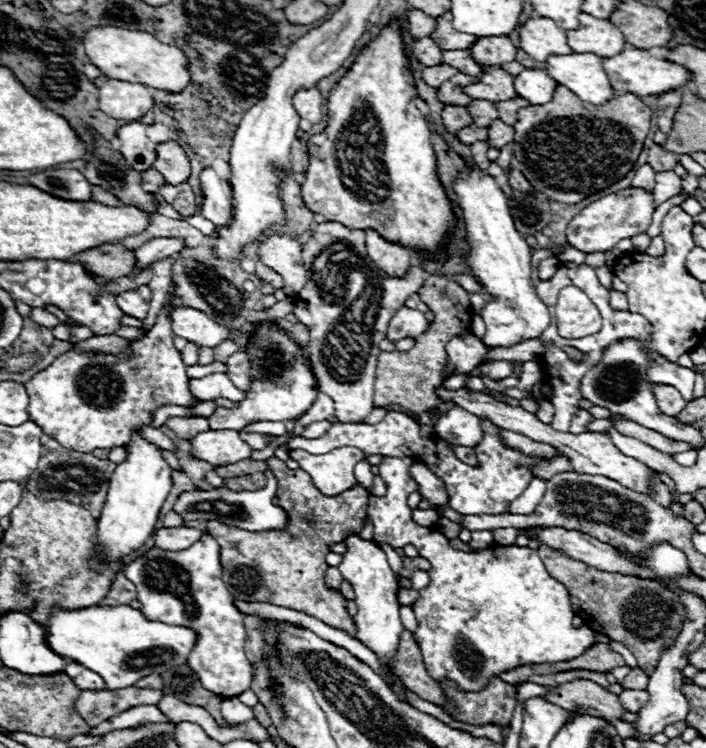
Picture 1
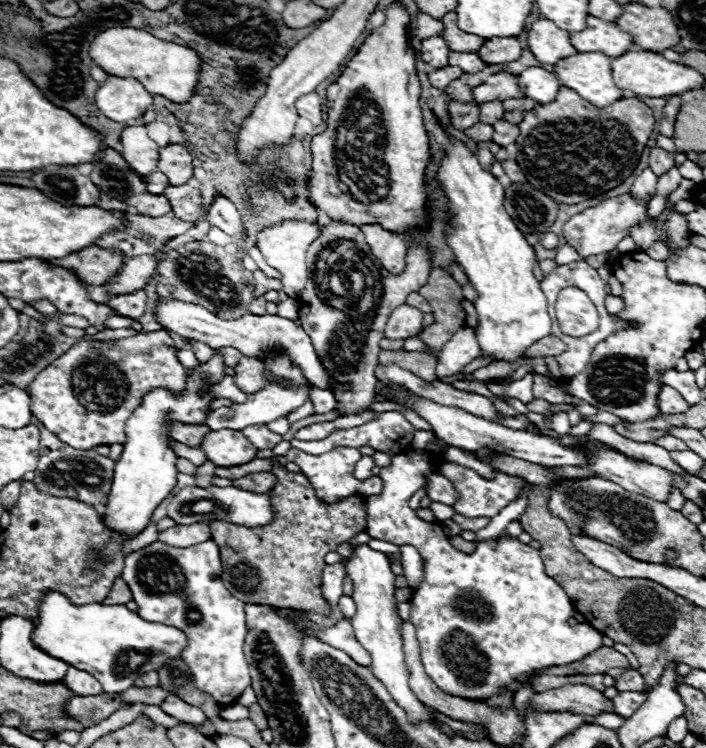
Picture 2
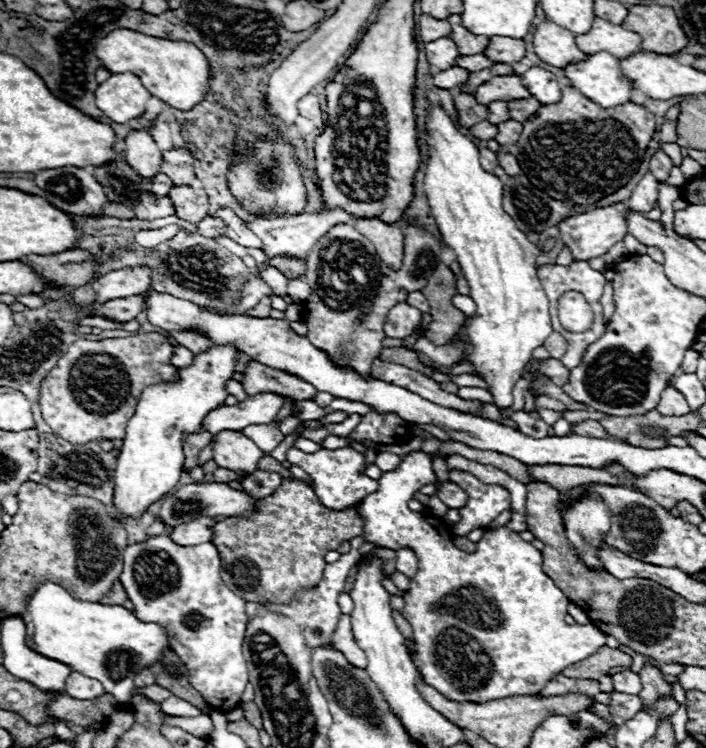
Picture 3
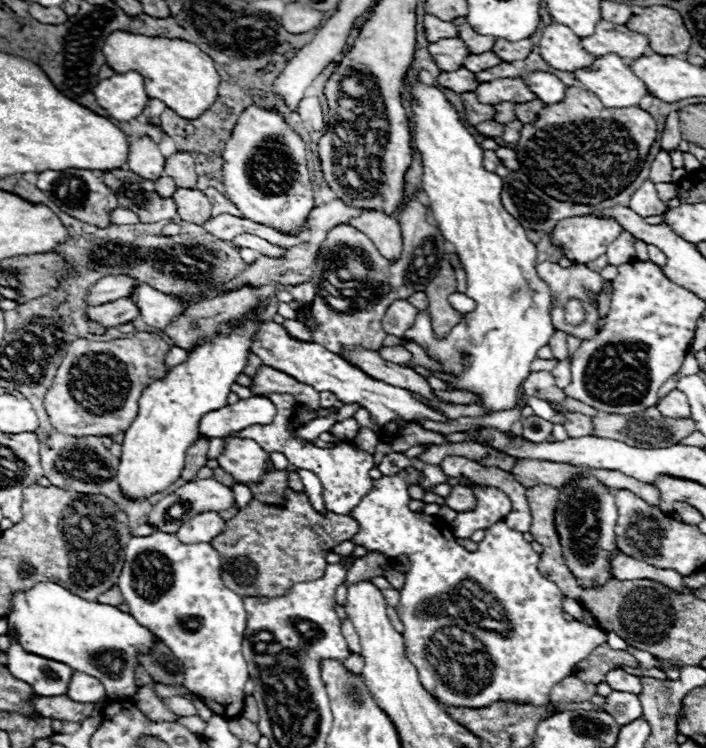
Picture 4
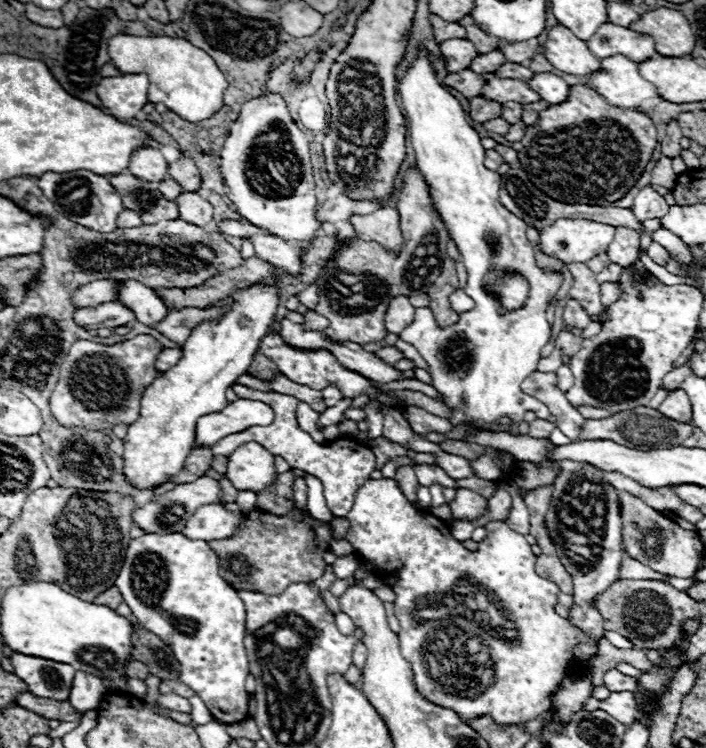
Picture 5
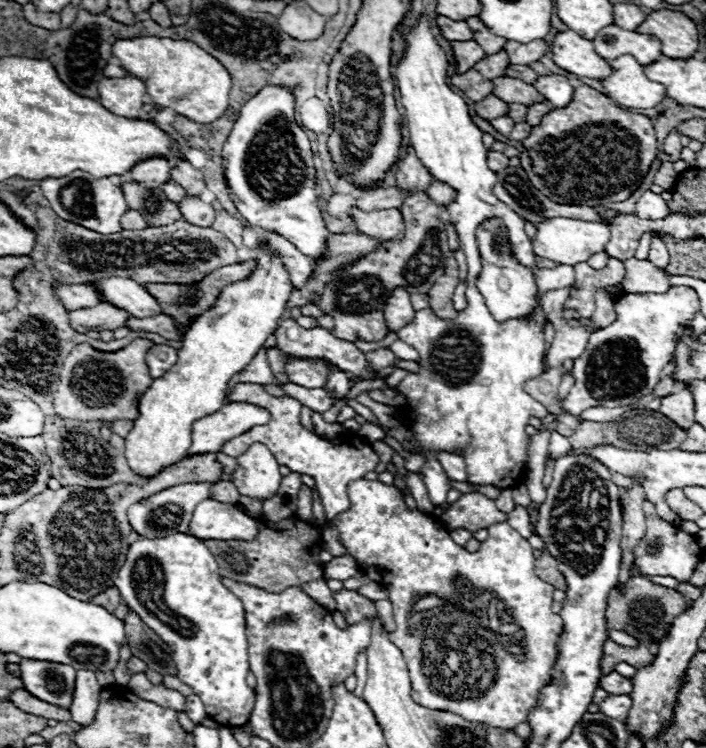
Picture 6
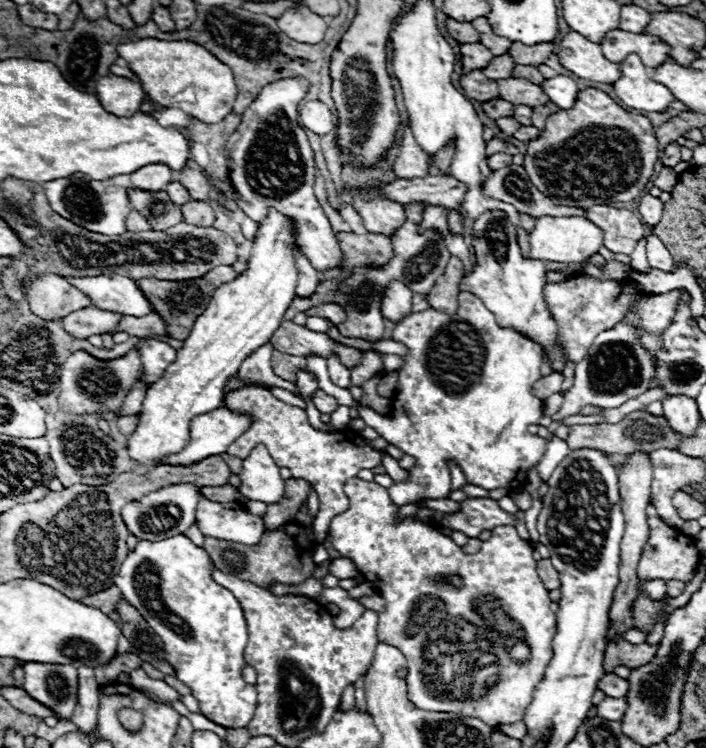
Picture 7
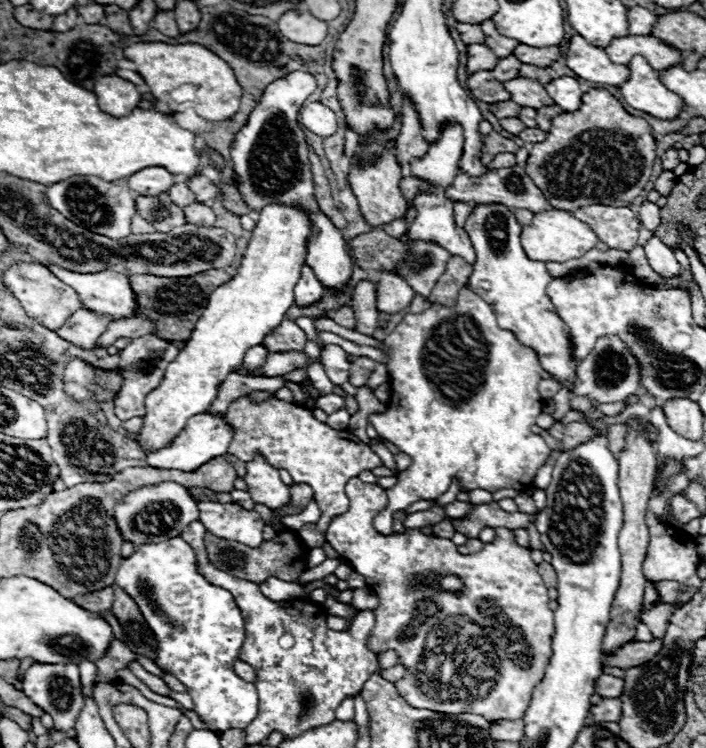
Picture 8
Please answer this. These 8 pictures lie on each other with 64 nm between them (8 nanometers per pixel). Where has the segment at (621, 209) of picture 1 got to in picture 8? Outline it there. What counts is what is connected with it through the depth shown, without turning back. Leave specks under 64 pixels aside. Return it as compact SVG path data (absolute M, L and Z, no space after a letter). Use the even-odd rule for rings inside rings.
M566 210L534 214L532 224L522 230L522 246L524 246L524 252L530 256L530 260L566 262L572 258L582 258L588 250L596 248L596 244L598 244L596 232L586 222L578 220L576 216L572 216Z

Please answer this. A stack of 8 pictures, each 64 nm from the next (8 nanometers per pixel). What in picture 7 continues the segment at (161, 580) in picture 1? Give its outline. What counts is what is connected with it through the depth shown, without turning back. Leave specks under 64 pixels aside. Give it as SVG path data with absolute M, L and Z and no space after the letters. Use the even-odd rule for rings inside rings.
M184 534L160 542L140 540L122 562L122 568L114 578L114 586L120 588L122 598L134 604L142 618L154 628L154 632L158 632L164 642L168 662L176 670L176 678L190 686L194 698L200 702L202 714L224 728L246 728L256 710L256 688L246 684L242 678L242 668L246 666L244 648L248 644L244 610L232 592L212 580L212 570L214 562L206 550L198 548Z

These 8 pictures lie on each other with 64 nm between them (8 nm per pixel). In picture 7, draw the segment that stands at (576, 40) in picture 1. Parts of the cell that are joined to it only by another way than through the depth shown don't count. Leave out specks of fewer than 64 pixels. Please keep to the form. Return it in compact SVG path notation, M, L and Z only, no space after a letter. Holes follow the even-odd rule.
M610 30L602 38L600 48L610 62L622 62L624 56L638 54L642 64L646 64L648 68L656 68L670 58L668 44L664 44L660 38L648 34L632 34L624 30Z

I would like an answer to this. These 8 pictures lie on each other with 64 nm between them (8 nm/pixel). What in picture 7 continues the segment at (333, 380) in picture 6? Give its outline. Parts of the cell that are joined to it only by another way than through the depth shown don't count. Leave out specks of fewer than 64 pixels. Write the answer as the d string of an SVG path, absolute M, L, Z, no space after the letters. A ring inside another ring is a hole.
M336 356L328 358L328 376L332 380L332 384L340 386L340 388L350 388L350 370L346 366L342 366Z

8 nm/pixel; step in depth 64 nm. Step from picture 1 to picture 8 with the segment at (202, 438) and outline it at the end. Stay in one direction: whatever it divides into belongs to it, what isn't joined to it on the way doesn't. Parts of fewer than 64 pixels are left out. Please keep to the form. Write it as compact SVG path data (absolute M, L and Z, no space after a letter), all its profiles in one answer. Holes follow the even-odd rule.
M254 456L254 460L246 462L244 482L248 486L248 494L254 502L266 504L268 508L280 508L290 500L288 486L280 480L280 474L274 466L266 464L262 456Z

